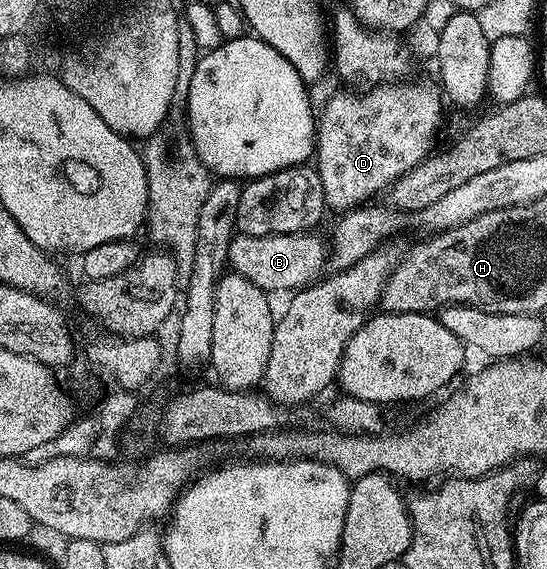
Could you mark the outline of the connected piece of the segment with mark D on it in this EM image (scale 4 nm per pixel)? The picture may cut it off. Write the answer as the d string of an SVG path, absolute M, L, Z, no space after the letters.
M424 80L421 84L412 82L392 82L387 86L372 86L365 96L355 96L352 92L341 90L330 98L330 102L318 112L316 125L316 146L314 167L320 175L324 203L336 214L343 214L353 208L369 203L371 196L387 193L392 183L401 180L410 170L433 155L436 135L444 124L445 97L435 83Z

